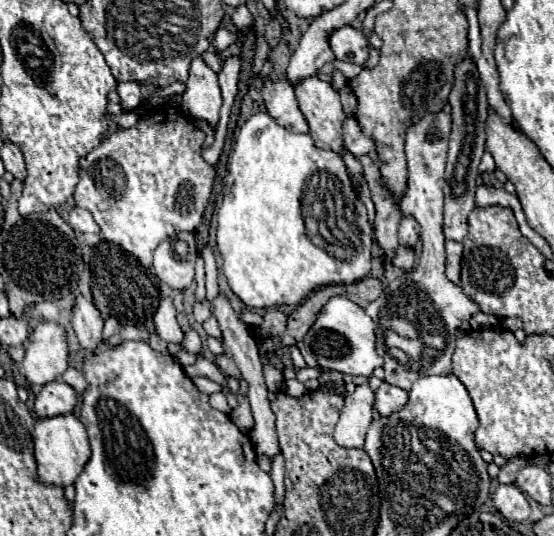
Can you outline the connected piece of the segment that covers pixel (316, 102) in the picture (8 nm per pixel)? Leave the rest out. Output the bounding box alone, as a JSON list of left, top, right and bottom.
[294,76,346,152]

